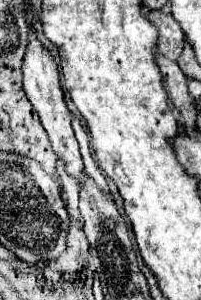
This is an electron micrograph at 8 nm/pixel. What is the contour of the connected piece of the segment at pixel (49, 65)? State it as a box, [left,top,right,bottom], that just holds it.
[23,28,87,182]

